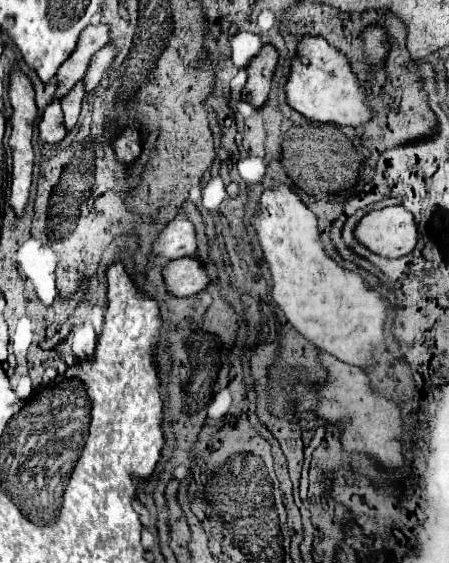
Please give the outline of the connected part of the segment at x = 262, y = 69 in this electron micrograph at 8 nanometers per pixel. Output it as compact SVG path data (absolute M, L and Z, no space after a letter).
M265 45L257 57L251 59L247 65L247 85L243 87L243 101L251 103L253 107L261 109L267 103L271 91L271 79L277 69L279 51L273 45Z

